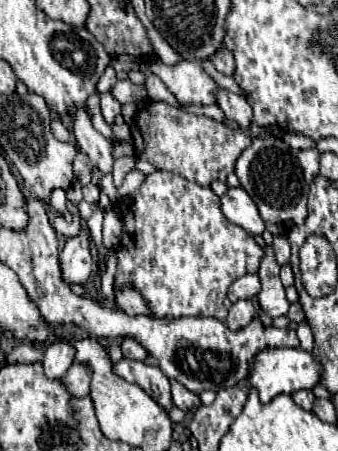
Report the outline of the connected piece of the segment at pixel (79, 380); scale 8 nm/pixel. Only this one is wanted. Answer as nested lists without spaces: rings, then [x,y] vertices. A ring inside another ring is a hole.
[[[82,363],[72,365],[66,373],[66,377],[62,379],[62,383],[72,393],[72,397],[86,397],[90,393],[90,371],[88,371],[88,367]]]

